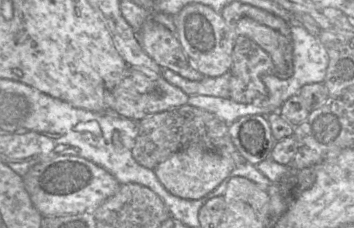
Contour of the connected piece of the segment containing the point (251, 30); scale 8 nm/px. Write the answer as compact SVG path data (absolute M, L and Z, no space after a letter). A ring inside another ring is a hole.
M242 17L237 22L236 34L247 36L259 44L283 72L287 71L284 48L288 40L292 44L290 37L285 37L273 27L266 27L248 17Z

